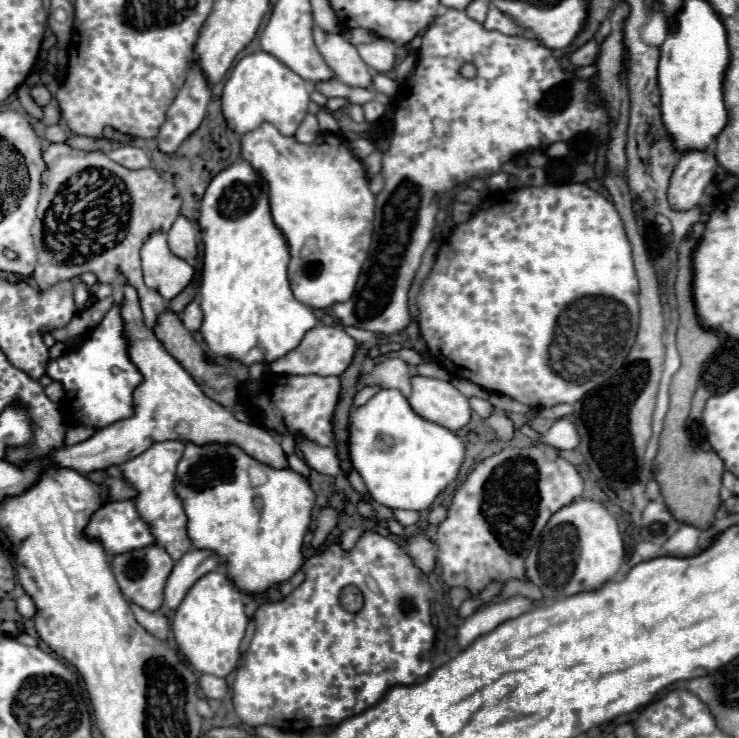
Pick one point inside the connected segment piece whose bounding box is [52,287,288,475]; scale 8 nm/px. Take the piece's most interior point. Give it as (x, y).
(169, 405)

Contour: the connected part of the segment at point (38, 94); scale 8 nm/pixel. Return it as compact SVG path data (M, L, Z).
M38 85L38 87L34 87L30 95L32 95L32 99L34 99L34 101L36 101L40 107L48 105L48 103L50 103L50 99L52 99L50 91L48 91L44 85Z

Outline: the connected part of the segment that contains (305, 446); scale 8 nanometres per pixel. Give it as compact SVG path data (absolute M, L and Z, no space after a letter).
M300 437L298 449L304 453L308 467L312 467L312 469L316 469L318 473L324 473L324 475L332 475L332 477L340 475L340 463L338 463L334 447L320 447L320 445Z

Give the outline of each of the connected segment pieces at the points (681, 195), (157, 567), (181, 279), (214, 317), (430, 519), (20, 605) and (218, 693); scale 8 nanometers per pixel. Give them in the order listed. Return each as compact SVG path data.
M688 151L676 165L670 187L668 203L674 211L688 211L700 203L700 197L716 173L716 159L702 151Z
M148 545L144 549L132 551L132 553L120 553L110 557L110 569L124 593L124 597L130 603L140 605L146 611L158 611L162 607L162 593L164 593L164 583L174 567L172 557L156 545Z
M154 233L142 245L140 255L144 283L158 291L166 301L174 299L194 279L194 267L170 251L164 233Z
M240 159L210 181L202 197L198 223L204 241L204 269L200 285L200 307L204 319L200 331L210 349L210 359L216 361L220 357L230 357L242 361L244 365L252 365L256 361L272 363L284 357L288 351L296 349L302 337L318 325L318 319L312 309L300 303L290 291L286 275L290 259L288 241L272 221L268 183L260 173L254 171L252 163Z
M444 505L432 507L432 509L430 509L430 513L428 513L428 517L426 517L426 523L428 523L428 527L436 527L438 523L442 523L446 513L448 513L448 507L444 507Z
M22 595L18 601L16 601L16 609L18 609L18 613L22 615L22 617L32 617L34 615L34 611L36 611L36 607L34 607L34 601L28 597L28 595Z
M200 675L198 685L200 685L206 699L224 699L228 693L226 679L220 679L214 675Z

